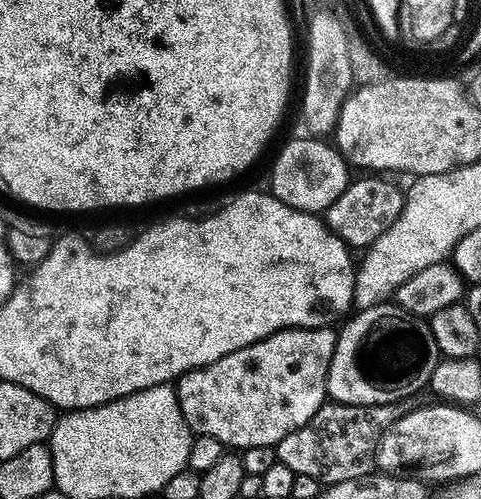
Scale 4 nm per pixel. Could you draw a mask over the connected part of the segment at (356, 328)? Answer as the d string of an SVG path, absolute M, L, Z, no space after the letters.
M394 302L377 304L371 308L363 308L355 311L353 314L355 316L343 326L342 332L340 328L340 331L337 333L338 341L334 347L332 362L328 370L328 382L326 383L326 395L331 401L339 404L397 404L399 402L406 402L409 396L416 395L421 388L425 389L429 385L430 379L432 378L432 370L436 370L440 353L436 346L436 338L432 338L432 330L430 329L429 323L423 317L410 313Z

